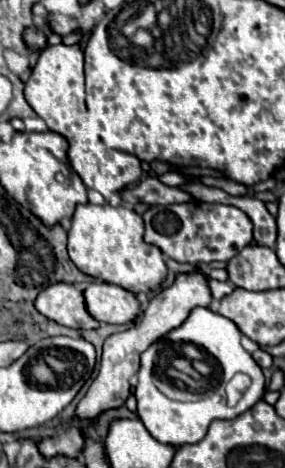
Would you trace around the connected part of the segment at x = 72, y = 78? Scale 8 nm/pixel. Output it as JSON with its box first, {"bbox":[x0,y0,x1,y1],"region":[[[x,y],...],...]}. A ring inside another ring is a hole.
{"bbox":[24,45,140,201],"region":[[[78,45],[46,47],[26,81],[24,95],[38,117],[44,119],[48,129],[60,133],[68,141],[68,161],[88,189],[100,191],[104,199],[110,201],[112,195],[140,179],[140,159],[124,151],[108,149],[88,123],[88,109],[84,103],[84,53]]]}

